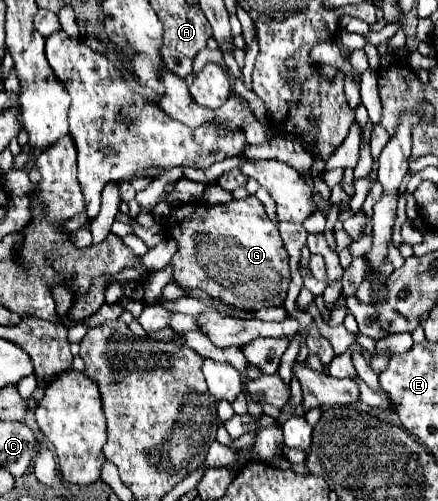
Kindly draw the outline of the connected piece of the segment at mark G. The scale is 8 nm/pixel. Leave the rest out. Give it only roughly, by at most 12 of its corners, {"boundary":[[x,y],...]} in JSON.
{"boundary":[[255,196],[175,206],[179,286],[283,306],[289,254]]}

